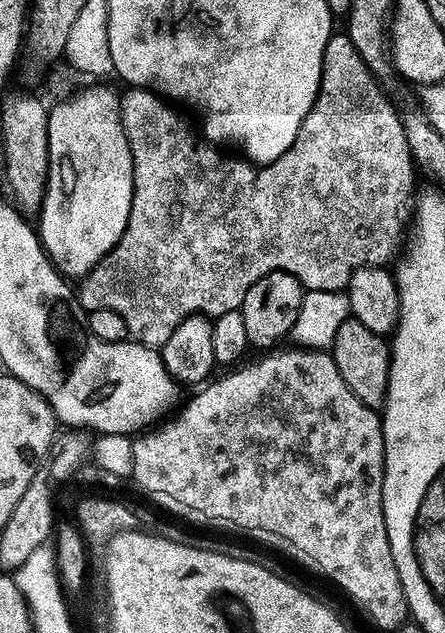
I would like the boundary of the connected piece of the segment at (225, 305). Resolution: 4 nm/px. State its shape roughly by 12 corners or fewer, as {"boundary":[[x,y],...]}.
{"boundary":[[347,33],[278,160],[119,100],[116,249],[79,279],[159,348],[270,272],[343,291],[410,222],[403,119]]}

